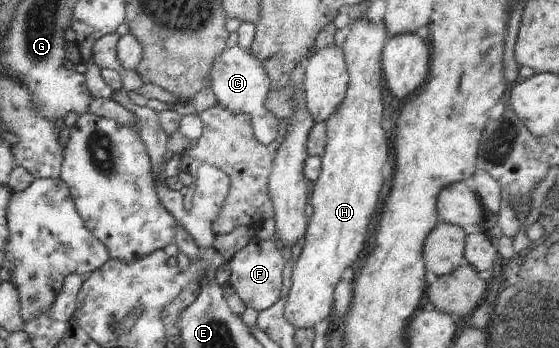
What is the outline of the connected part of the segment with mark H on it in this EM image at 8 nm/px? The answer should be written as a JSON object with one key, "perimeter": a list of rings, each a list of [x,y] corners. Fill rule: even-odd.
{"perimeter":[[[367,18],[359,19],[348,27],[347,38],[343,44],[343,52],[348,70],[346,97],[339,108],[324,122],[327,140],[323,156],[320,158],[321,172],[319,178],[311,185],[309,203],[313,206],[313,214],[308,220],[305,242],[299,259],[294,264],[292,286],[288,292],[284,306],[285,318],[296,328],[314,328],[317,323],[331,318],[333,310],[333,293],[335,286],[342,279],[347,267],[358,265],[359,252],[367,240],[367,226],[377,212],[379,192],[383,190],[383,166],[389,158],[387,139],[389,134],[381,125],[383,118],[382,50],[386,45],[387,31],[384,26],[372,26]]]}

